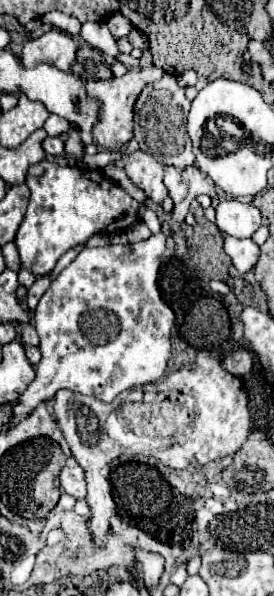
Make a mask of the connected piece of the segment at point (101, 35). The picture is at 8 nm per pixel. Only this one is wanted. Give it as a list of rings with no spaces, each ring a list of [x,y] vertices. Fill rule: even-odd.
[[[104,21],[100,23],[84,23],[82,25],[82,31],[80,31],[80,37],[94,49],[102,51],[104,55],[108,57],[116,57],[118,55],[118,45],[116,45],[116,39],[110,35],[108,27]]]

